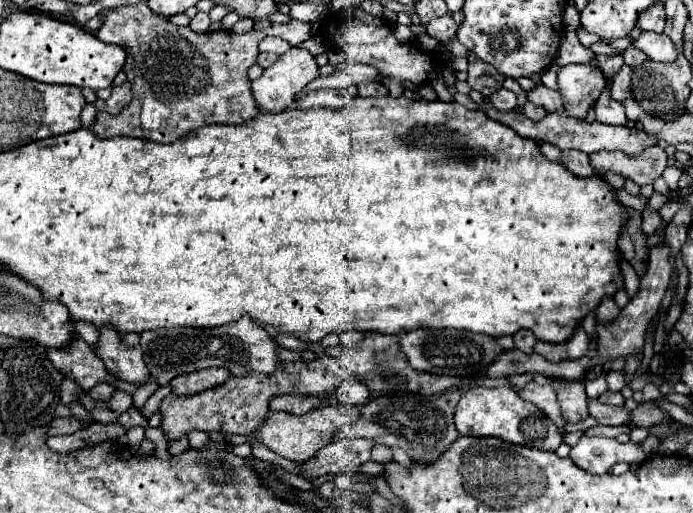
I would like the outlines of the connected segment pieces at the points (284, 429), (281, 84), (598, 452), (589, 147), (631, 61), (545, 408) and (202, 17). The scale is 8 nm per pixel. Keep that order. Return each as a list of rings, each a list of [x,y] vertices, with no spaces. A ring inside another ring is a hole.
[[[337,403],[337,407],[321,405],[319,409],[313,409],[305,415],[299,415],[299,417],[295,417],[293,413],[283,413],[283,411],[271,411],[269,409],[265,421],[257,427],[257,431],[249,433],[249,437],[257,439],[261,445],[269,447],[273,453],[281,455],[283,459],[301,463],[301,461],[313,457],[321,447],[329,445],[333,433],[337,433],[345,425],[355,423],[357,417],[359,417],[359,407],[341,405],[341,403]]]
[[[291,47],[287,53],[283,53],[279,57],[277,63],[273,63],[269,69],[263,71],[263,75],[251,83],[253,89],[253,97],[257,101],[257,105],[269,113],[279,113],[283,109],[287,109],[293,101],[295,95],[313,79],[319,77],[319,65],[315,61],[315,57],[301,47]]]
[[[583,435],[569,453],[571,461],[589,473],[609,473],[609,467],[617,461],[641,463],[645,453],[637,443],[619,443],[607,437],[587,437]]]
[[[483,105],[483,111],[501,121],[503,125],[515,129],[521,137],[529,137],[529,139],[535,139],[535,141],[549,141],[561,149],[577,149],[577,151],[583,151],[587,155],[591,153],[597,153],[597,151],[621,151],[625,155],[635,155],[635,153],[643,153],[643,149],[651,147],[651,145],[657,145],[657,137],[647,133],[645,129],[637,129],[637,127],[619,127],[619,125],[607,125],[607,123],[599,123],[599,121],[593,121],[593,123],[587,123],[587,121],[575,121],[573,117],[561,117],[561,115],[547,115],[543,121],[539,123],[533,123],[531,119],[527,119],[523,113],[519,111],[509,111],[509,113],[501,113],[497,111],[493,105]]]
[[[631,47],[631,49],[627,49],[627,51],[623,53],[623,59],[625,59],[625,63],[627,63],[629,67],[639,67],[641,63],[647,61],[647,55],[643,55],[643,51]]]
[[[533,381],[527,384],[519,395],[521,395],[521,399],[535,403],[563,431],[563,427],[565,427],[567,421],[563,419],[563,415],[559,411],[557,397],[555,397],[555,391],[553,391],[551,386],[539,385]]]
[[[197,13],[197,15],[191,19],[191,23],[189,23],[189,27],[197,33],[205,33],[209,31],[210,25],[211,21],[209,21],[209,15],[207,15],[207,13]]]

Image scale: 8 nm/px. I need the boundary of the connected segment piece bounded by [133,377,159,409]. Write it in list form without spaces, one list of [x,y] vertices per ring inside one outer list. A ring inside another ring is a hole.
[[[151,377],[151,383],[149,385],[143,385],[143,387],[139,387],[135,393],[133,393],[133,407],[135,409],[141,409],[143,405],[145,405],[145,401],[153,395],[153,391],[157,391],[159,389],[159,385],[157,385],[157,381]]]

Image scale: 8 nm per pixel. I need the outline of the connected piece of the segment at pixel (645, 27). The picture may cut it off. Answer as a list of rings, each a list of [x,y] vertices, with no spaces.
[[[663,3],[651,7],[637,19],[637,29],[639,31],[653,31],[653,33],[663,33],[665,29],[665,9]]]

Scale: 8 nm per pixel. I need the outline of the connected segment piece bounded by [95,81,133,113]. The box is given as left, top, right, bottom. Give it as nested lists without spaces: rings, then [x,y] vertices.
[[[125,81],[123,85],[113,87],[111,97],[109,97],[107,101],[97,99],[97,101],[95,101],[95,107],[97,107],[97,111],[119,113],[123,107],[127,107],[127,105],[129,105],[129,101],[131,101],[131,99],[133,99],[133,95],[131,95],[131,83],[129,83],[129,81]]]

